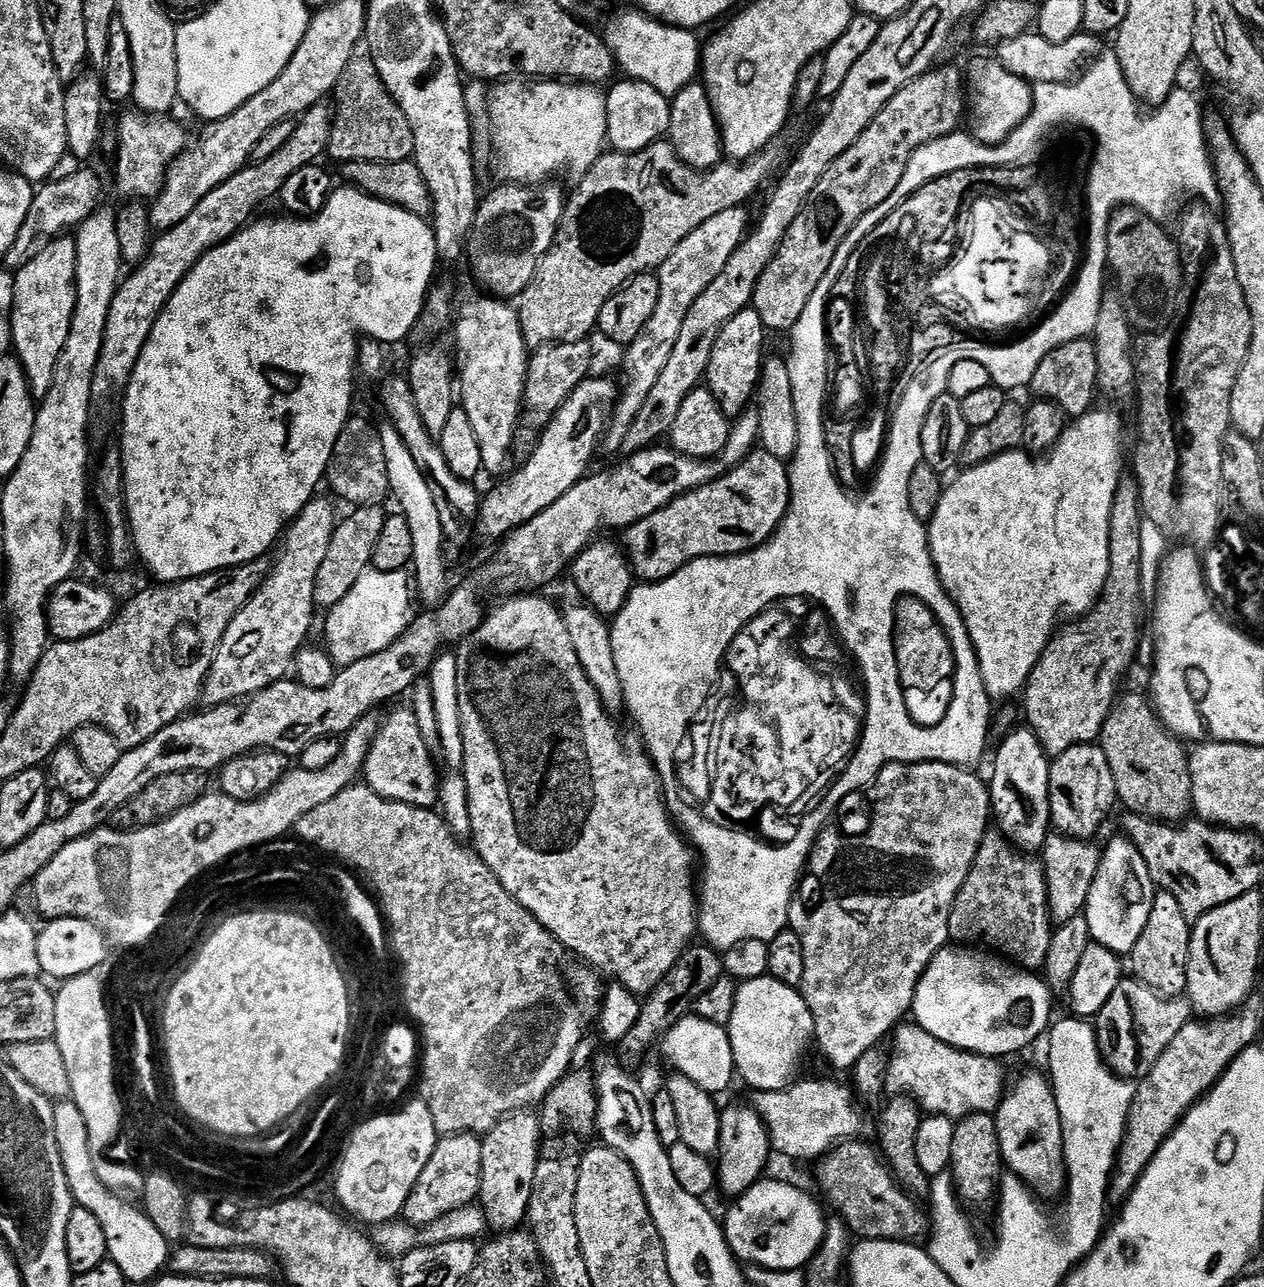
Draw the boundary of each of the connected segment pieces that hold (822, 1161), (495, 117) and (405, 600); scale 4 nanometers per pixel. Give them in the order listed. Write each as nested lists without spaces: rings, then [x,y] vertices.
[[[853,1138],[836,1145],[832,1151],[815,1161],[816,1180],[832,1199],[839,1215],[857,1237],[865,1240],[903,1240],[916,1242],[930,1228],[930,1216],[903,1192],[889,1163],[879,1147],[863,1144]]]
[[[541,80],[539,82],[504,82],[492,96],[492,144],[496,147],[496,160],[500,163],[500,168],[504,171],[504,176],[508,182],[515,182],[517,185],[535,186],[543,184],[555,172],[577,172],[583,174],[591,168],[594,163],[605,151],[609,143],[607,128],[607,102],[605,93],[599,87],[591,84],[581,84],[579,82],[561,82],[559,80]]]
[[[375,568],[363,571],[354,589],[327,613],[325,645],[337,669],[380,653],[397,642],[416,621],[418,610],[414,606],[414,584],[409,571],[382,572]]]

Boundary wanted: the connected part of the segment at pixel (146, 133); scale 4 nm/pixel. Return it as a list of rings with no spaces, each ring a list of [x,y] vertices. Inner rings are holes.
[[[131,110],[120,122],[120,157],[116,160],[116,188],[125,198],[137,201],[151,201],[164,190],[164,182],[175,160],[187,152],[190,147],[188,132],[168,114],[149,114],[139,110]]]

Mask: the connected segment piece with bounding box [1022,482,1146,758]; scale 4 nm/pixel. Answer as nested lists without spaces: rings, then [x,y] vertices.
[[[1135,483],[1123,485],[1126,489],[1124,504],[1117,501],[1112,507],[1110,520],[1110,574],[1104,587],[1104,593],[1096,607],[1086,616],[1069,623],[1068,628],[1057,631],[1048,643],[1047,650],[1036,663],[1036,669],[1028,680],[1028,687],[1022,693],[1026,704],[1027,723],[1043,743],[1050,757],[1055,758],[1078,744],[1095,743],[1108,720],[1118,696],[1116,684],[1124,671],[1132,664],[1136,656],[1136,647],[1140,644],[1140,623],[1144,620],[1144,576],[1146,569],[1142,566],[1142,511],[1140,489]]]

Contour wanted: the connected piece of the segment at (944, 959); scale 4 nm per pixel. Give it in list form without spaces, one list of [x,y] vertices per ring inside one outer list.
[[[945,946],[934,954],[928,969],[922,974],[920,985],[916,987],[911,1015],[915,1023],[934,1034],[934,1038],[964,1052],[976,1052],[979,1056],[993,1058],[1012,1056],[1027,1044],[1034,1043],[1040,1035],[1043,1037],[1053,1019],[1052,992],[1036,976],[1039,975],[1035,971],[1025,970],[976,946]]]

